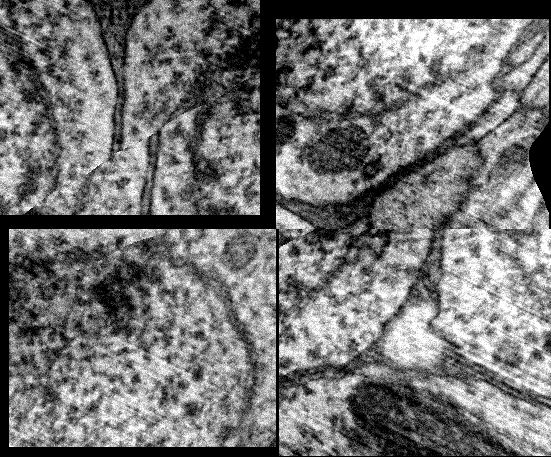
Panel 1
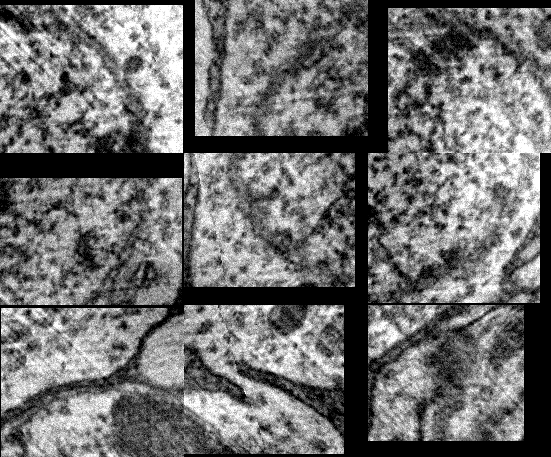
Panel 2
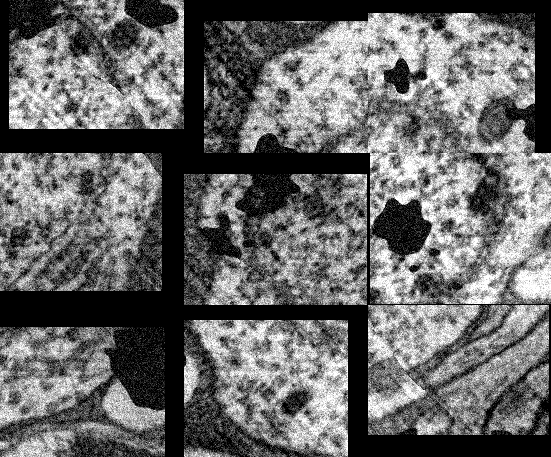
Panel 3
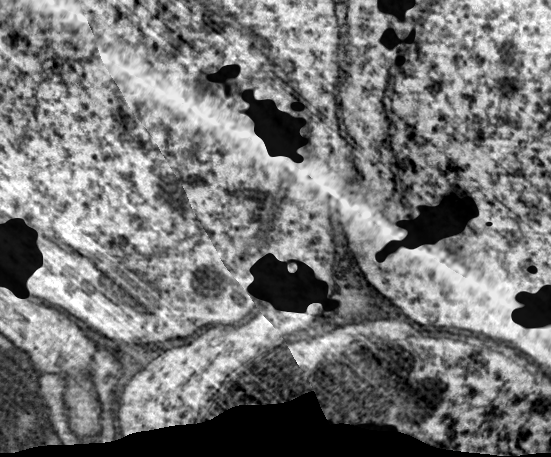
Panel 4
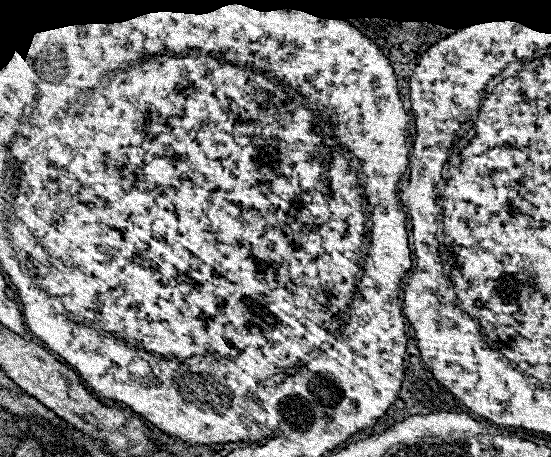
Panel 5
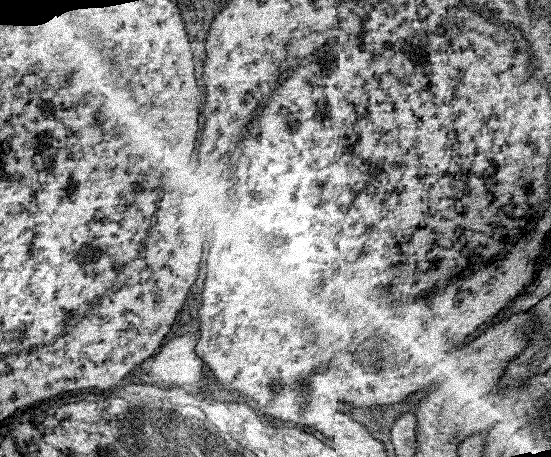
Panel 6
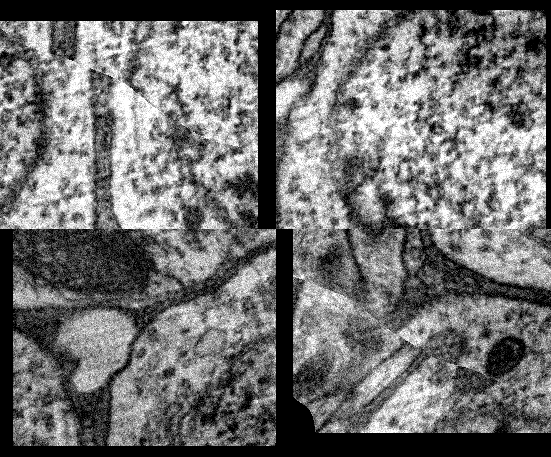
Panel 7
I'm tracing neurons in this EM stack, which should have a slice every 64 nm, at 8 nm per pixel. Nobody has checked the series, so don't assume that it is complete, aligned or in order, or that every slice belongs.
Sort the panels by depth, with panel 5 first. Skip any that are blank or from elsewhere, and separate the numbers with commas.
5, 4, 6, 1, 2, 7, 3

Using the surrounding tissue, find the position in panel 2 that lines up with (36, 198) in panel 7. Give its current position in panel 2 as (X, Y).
(284, 54)

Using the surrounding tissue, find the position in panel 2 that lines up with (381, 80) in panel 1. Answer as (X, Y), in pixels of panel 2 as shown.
(401, 270)

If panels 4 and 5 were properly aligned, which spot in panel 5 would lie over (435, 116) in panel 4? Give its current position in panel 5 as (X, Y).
(491, 202)

